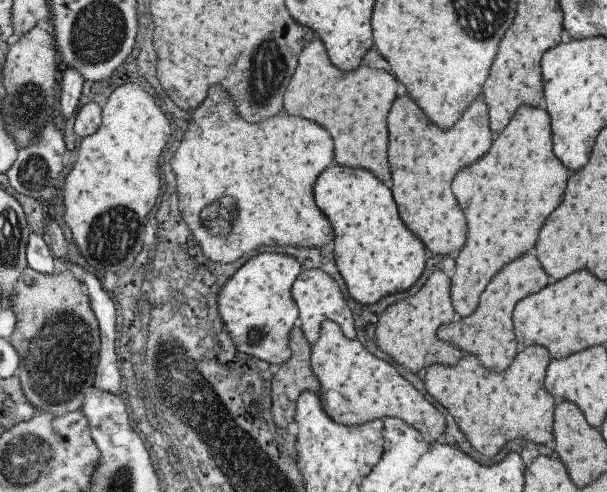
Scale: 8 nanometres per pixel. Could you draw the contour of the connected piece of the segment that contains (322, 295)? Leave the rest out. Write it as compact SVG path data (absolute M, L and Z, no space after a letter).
M302 269L294 279L294 282L291 284L291 297L297 306L297 317L300 320L299 329L310 346L316 342L320 325L325 320L338 324L346 338L355 338L352 313L343 295L337 282L320 269L310 269L309 271Z

